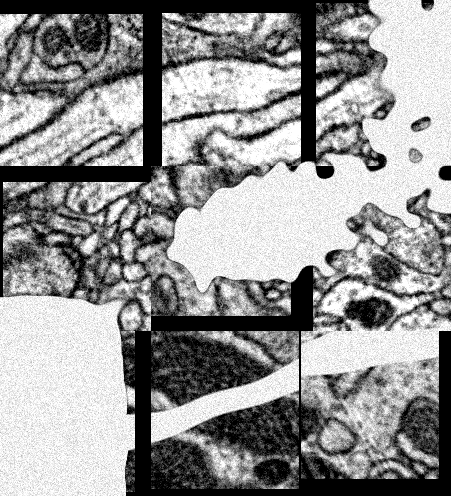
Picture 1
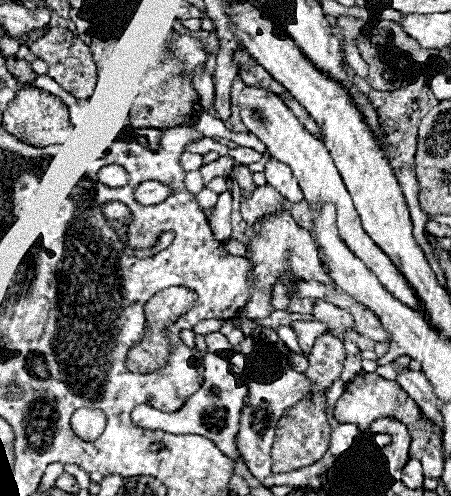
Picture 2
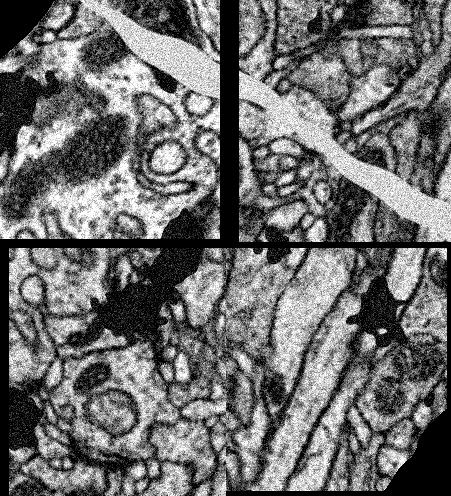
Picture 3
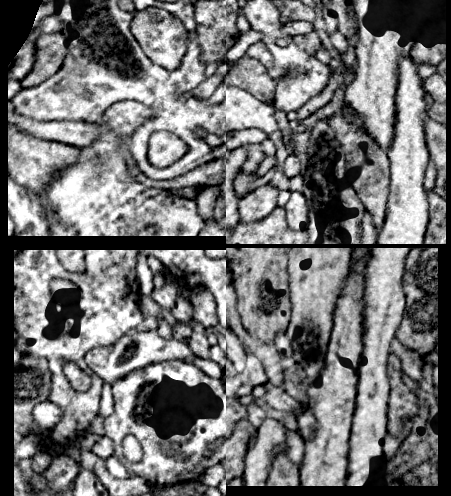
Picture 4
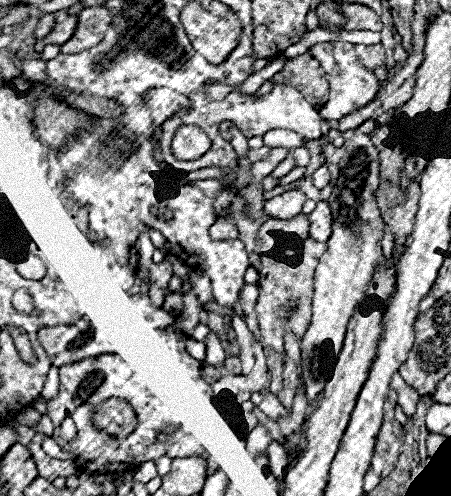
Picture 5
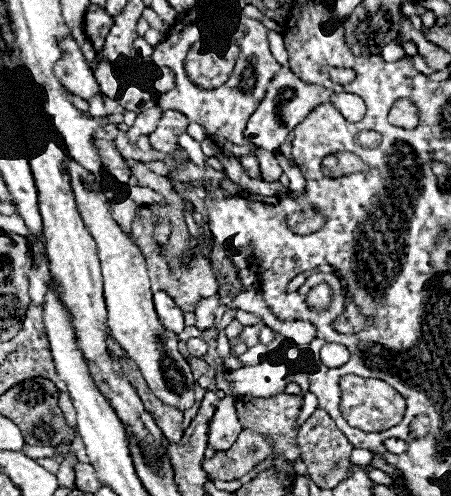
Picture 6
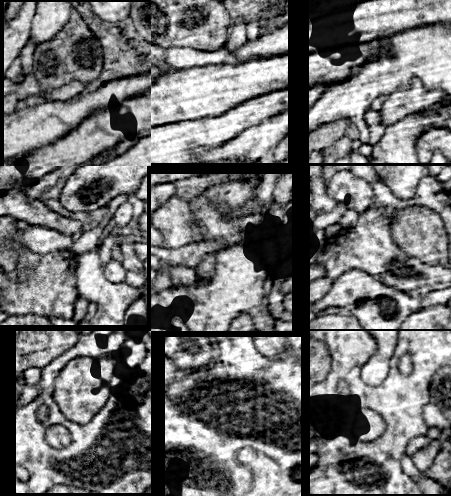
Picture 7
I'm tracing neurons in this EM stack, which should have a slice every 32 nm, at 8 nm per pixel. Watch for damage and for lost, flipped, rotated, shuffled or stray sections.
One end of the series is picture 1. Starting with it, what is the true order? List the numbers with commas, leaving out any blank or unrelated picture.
1, 2, 7, 6, 3, 5, 4

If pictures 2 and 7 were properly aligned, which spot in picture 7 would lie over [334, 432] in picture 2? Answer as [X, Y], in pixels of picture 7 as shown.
[421, 202]

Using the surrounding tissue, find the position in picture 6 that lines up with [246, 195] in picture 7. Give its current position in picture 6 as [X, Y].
[164, 219]

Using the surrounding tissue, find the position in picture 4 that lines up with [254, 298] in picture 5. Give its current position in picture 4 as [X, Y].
[231, 298]

